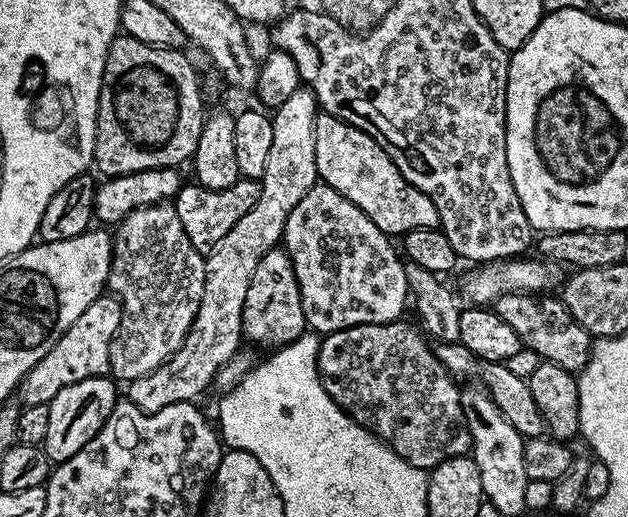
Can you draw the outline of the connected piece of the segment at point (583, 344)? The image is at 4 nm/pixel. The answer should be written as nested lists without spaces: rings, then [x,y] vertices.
[[[525,291],[505,293],[495,300],[493,310],[501,321],[506,321],[517,332],[524,348],[538,353],[542,362],[561,365],[561,369],[578,373],[589,361],[593,336],[573,318],[573,313],[569,313],[569,309],[565,309],[554,294]]]

